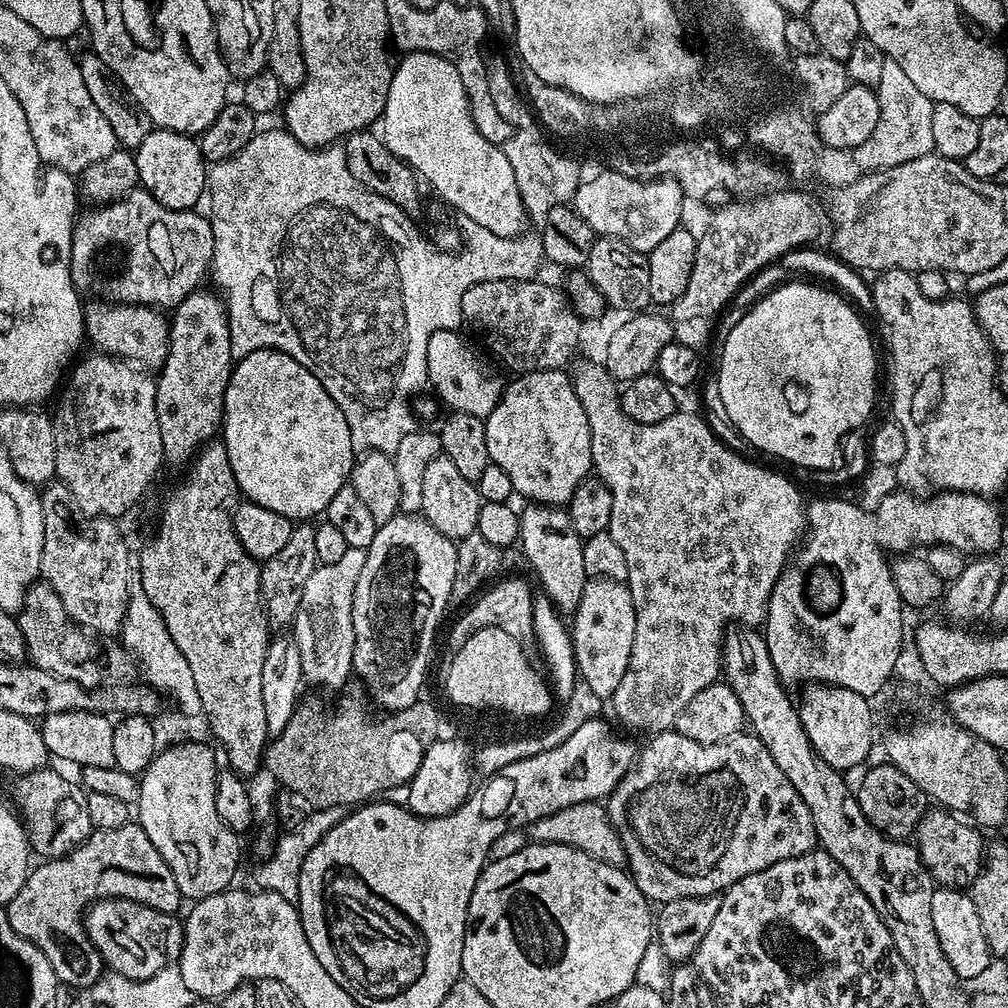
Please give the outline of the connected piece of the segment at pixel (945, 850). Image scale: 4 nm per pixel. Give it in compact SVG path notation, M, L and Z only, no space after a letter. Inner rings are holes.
M925 811L914 833L914 847L920 854L920 861L939 887L971 889L986 863L986 844L984 848L984 840L979 836L981 833L971 823L963 824L960 821L963 819L957 818L951 811L932 811Z

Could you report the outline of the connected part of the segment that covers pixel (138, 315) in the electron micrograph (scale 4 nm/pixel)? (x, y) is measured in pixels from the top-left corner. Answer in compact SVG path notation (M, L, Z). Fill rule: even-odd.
M135 302L110 303L112 304L87 305L84 313L84 331L87 339L92 339L100 347L97 349L101 353L117 358L131 358L144 366L162 365L168 354L169 317L152 306Z

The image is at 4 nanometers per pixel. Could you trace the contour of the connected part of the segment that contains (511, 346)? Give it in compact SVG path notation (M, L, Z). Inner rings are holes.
M540 278L478 282L474 286L470 286L470 290L466 290L466 294L462 294L462 314L464 315L463 323L469 324L476 331L477 338L475 337L475 339L481 345L488 344L487 351L493 357L500 356L499 363L505 369L508 367L512 374L556 370L556 360L560 360L560 356L564 356L564 348L570 348L575 353L581 347L580 323L582 323L582 317L573 308L567 291L560 289L559 292L554 285L543 284Z

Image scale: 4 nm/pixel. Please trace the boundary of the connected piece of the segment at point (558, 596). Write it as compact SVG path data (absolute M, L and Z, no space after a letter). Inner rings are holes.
M529 503L527 507L520 512L519 547L524 547L524 556L532 563L540 579L539 587L550 597L557 611L561 614L575 613L584 585L589 579L582 566L584 541L574 530L563 507L534 503Z

